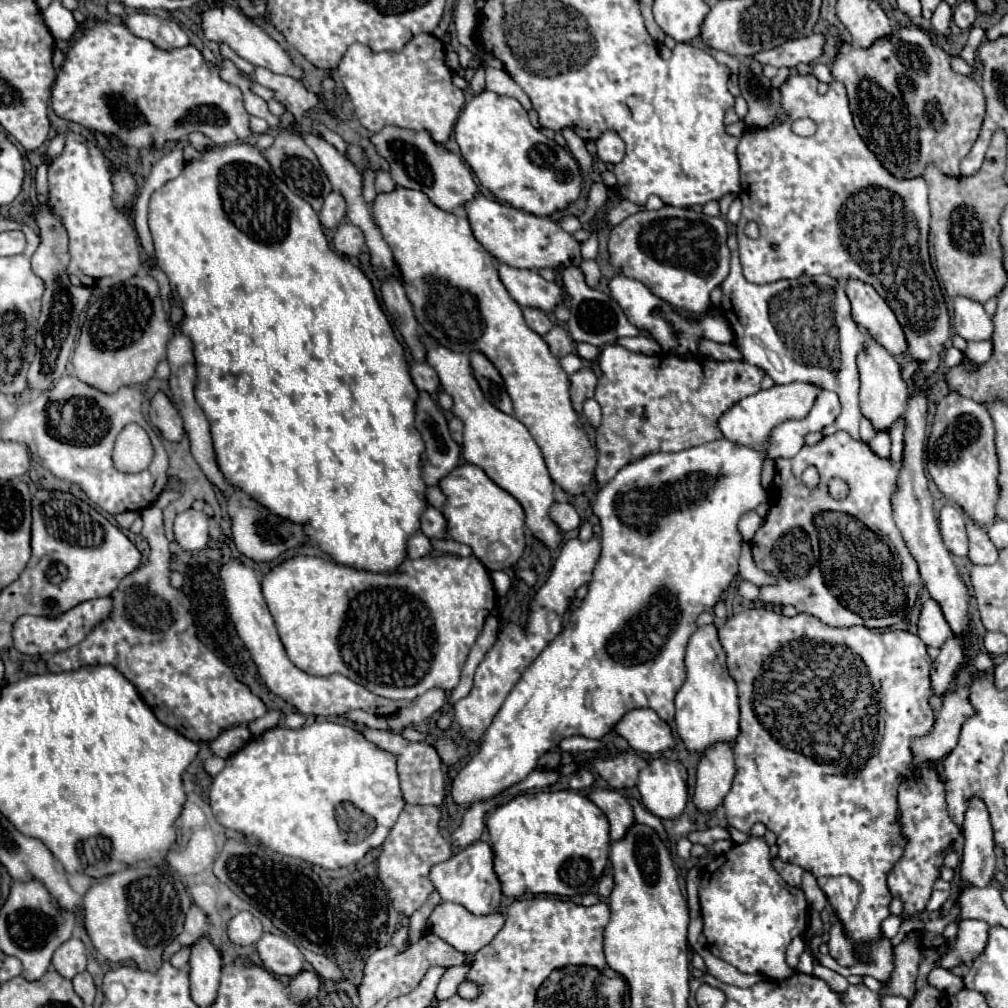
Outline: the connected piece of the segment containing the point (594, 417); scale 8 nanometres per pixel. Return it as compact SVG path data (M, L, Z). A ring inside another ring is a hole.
M586 399L586 401L582 403L582 411L584 411L584 417L586 417L594 427L598 427L600 417L602 417L600 405L598 405L594 399Z

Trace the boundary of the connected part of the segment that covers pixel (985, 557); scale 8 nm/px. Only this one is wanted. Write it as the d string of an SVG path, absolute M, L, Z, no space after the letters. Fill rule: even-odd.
M968 519L968 559L974 565L992 565L998 559L998 549L986 535L986 525L978 525Z

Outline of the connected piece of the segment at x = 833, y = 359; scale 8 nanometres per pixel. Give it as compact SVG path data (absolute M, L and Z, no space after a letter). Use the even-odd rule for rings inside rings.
M728 237L730 247L730 273L720 283L722 303L720 311L736 335L736 347L744 359L762 367L766 375L778 385L786 383L812 383L820 389L832 389L842 403L842 415L822 429L822 435L846 431L852 439L860 441L860 380L856 369L856 355L866 347L866 333L850 317L850 301L844 287L828 275L782 279L776 283L756 285L744 279L738 261L736 237Z

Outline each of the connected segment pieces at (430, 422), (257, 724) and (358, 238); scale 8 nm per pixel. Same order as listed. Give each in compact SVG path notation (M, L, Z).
M420 391L416 403L416 429L422 433L426 453L422 477L426 485L438 485L460 463L460 445L450 437L446 419L432 397Z
M270 709L264 717L260 717L260 719L252 721L252 723L248 723L250 733L252 733L252 735L260 735L260 733L264 733L264 731L276 727L278 721L280 721L280 715L282 715L280 709Z
M342 221L332 237L332 245L338 253L352 257L352 255L360 253L362 245L364 245L364 235L356 225Z

